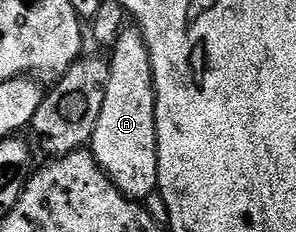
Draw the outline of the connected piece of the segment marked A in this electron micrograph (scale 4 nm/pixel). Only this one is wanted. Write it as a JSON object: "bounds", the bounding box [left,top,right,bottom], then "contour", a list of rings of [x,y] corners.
{"bounds":[89,28,159,202],"contour":[[[138,28],[123,29],[110,52],[109,62],[105,103],[101,107],[101,119],[97,119],[97,131],[93,131],[91,136],[89,152],[126,197],[142,202],[159,188],[159,144],[155,126],[155,80],[151,56]]]}

